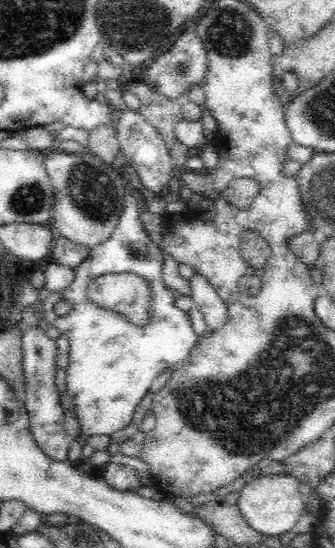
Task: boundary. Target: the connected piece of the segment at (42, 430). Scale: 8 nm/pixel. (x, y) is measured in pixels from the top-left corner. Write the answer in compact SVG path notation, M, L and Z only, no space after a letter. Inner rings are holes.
M40 328L25 331L22 337L22 368L25 372L25 389L19 399L25 404L29 415L30 429L37 447L53 461L67 461L67 451L71 441L65 432L64 409L59 402L59 392L55 386L57 364L56 342L47 337Z

